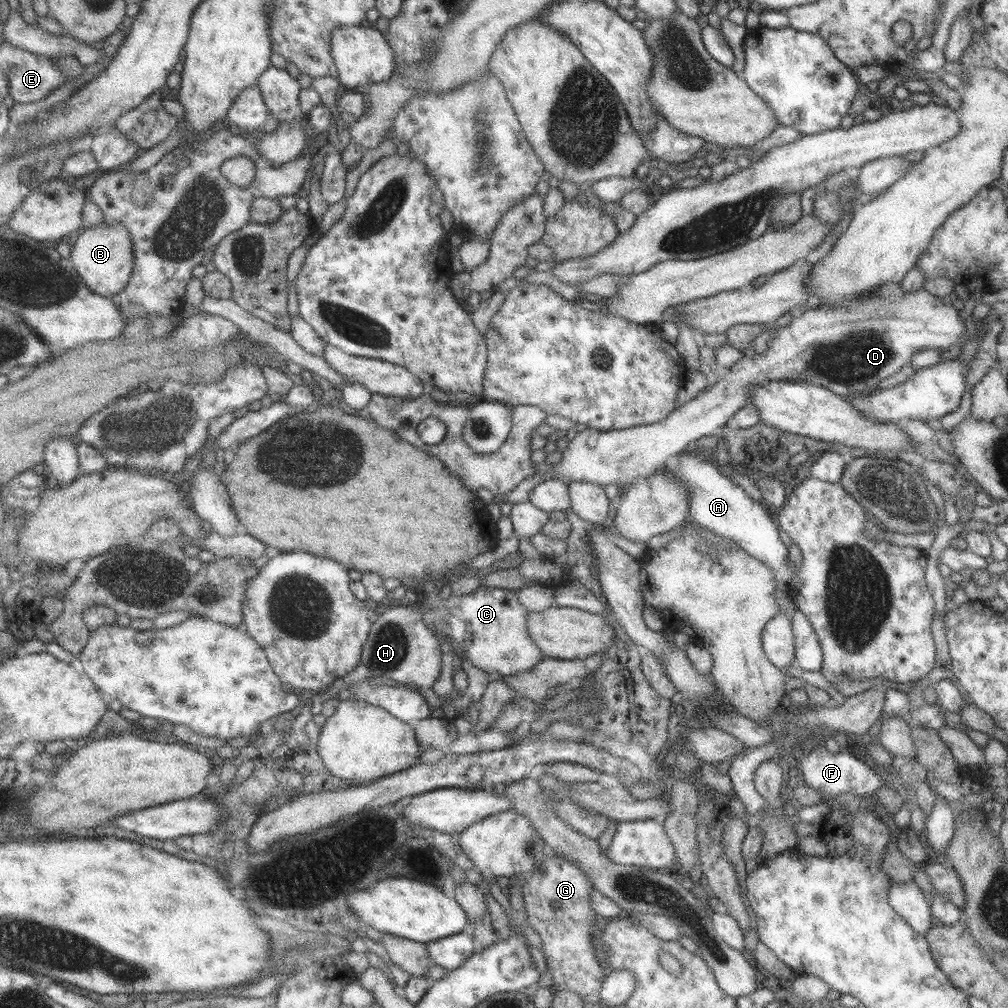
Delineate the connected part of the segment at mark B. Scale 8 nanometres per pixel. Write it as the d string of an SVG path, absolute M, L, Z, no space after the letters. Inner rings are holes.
M104 222L84 230L78 236L70 258L87 283L87 287L101 296L109 297L127 288L133 274L133 266L135 266L135 250L134 238L131 237L131 232L125 225Z

